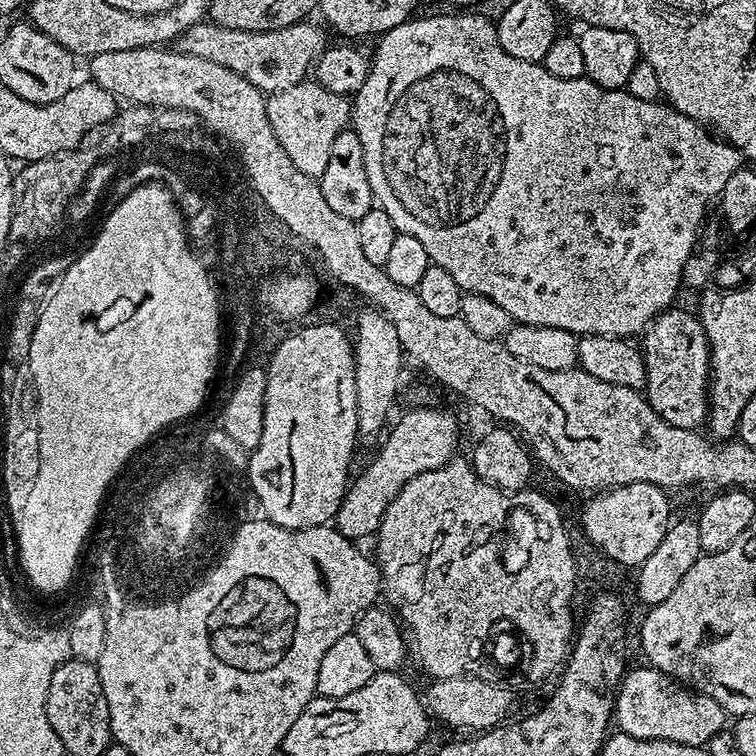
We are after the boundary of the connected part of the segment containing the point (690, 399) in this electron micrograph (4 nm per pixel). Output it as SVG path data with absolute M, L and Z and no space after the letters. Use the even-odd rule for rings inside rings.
M679 306L667 308L644 329L643 340L646 382L642 391L650 406L670 426L699 429L708 418L708 377L712 367L706 330L699 315L695 311L683 312Z

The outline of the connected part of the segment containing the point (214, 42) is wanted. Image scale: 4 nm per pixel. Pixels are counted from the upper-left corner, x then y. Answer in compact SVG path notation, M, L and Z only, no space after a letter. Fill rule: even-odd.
M208 22L203 25L204 32L193 30L187 33L186 50L191 56L204 56L210 62L218 62L218 66L226 66L242 74L242 78L249 80L259 92L265 94L281 92L301 83L307 77L304 75L307 72L309 75L317 58L324 52L325 29L319 23L318 25L312 23L291 24L282 30L269 32L242 32L219 28L216 24Z

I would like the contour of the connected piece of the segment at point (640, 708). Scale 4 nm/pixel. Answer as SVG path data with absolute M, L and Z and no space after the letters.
M643 667L627 671L617 689L614 720L619 731L643 740L674 741L703 747L714 734L725 729L728 713L714 698L691 690L656 668Z

